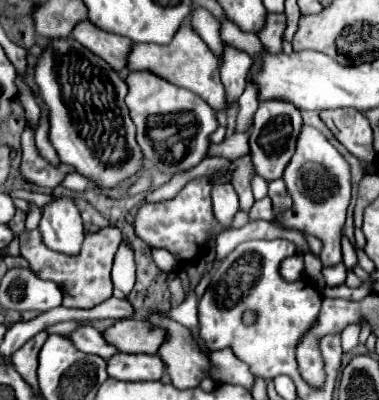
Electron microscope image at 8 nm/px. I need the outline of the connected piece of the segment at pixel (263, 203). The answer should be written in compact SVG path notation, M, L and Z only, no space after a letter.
M266 195L264 199L256 201L254 207L250 209L250 221L258 221L258 219L274 219L274 211L272 211L272 199Z

